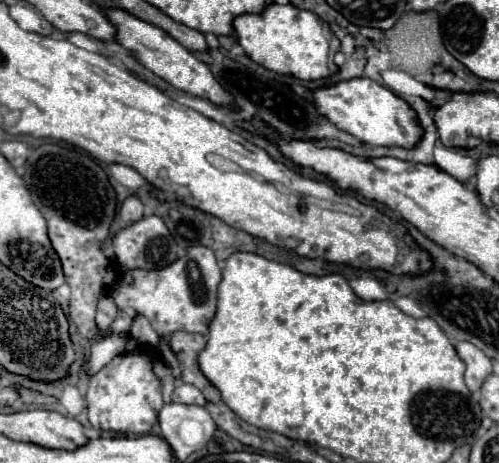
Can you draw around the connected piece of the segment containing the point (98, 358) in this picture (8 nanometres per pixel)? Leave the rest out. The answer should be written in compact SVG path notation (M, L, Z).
M111 333L105 339L97 341L91 347L91 357L87 363L89 375L95 375L99 369L103 369L119 353L125 353L127 343L129 343L129 335L117 335L117 333Z

